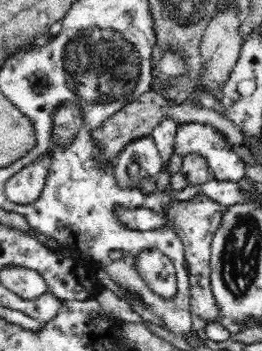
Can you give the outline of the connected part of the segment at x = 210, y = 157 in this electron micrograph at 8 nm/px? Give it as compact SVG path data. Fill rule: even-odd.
M179 122L174 144L179 155L198 153L205 157L211 173L220 181L239 183L245 175L245 162L212 125Z

